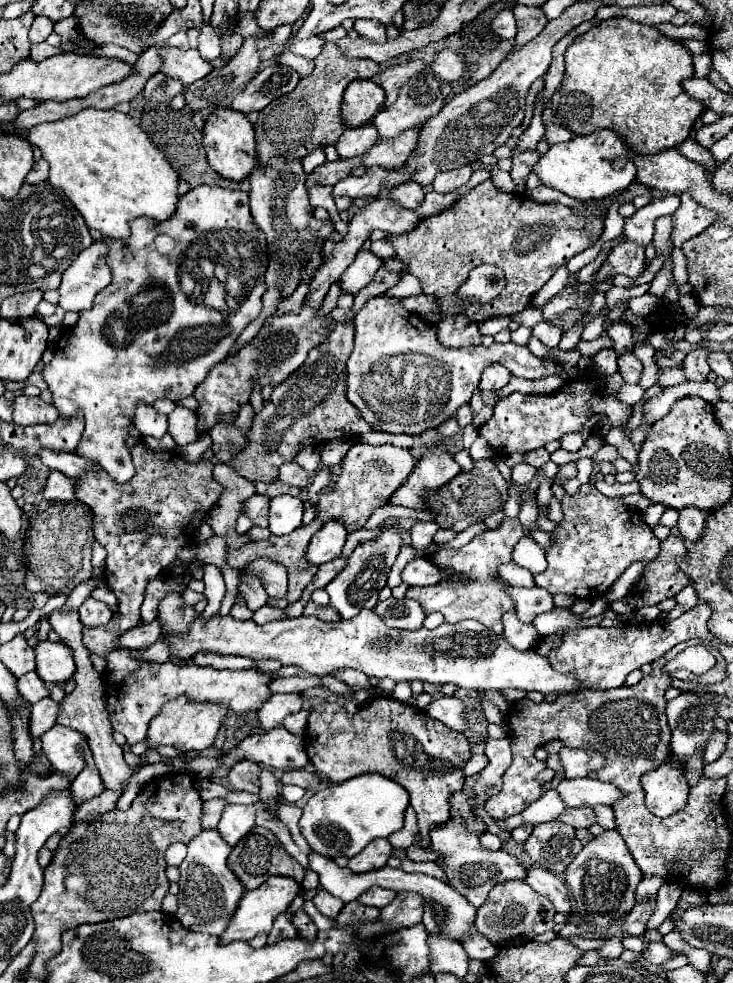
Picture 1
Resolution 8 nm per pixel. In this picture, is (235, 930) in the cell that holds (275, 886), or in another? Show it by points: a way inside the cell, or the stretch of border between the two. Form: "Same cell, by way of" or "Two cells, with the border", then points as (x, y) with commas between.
Same cell, by way of (256, 908)

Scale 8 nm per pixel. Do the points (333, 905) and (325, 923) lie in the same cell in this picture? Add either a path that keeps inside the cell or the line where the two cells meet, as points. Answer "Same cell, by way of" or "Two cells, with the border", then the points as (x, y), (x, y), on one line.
Two cells, with the border (312, 901), (322, 915), (327, 915), (333, 920)

